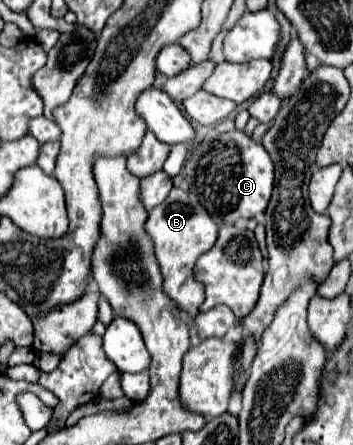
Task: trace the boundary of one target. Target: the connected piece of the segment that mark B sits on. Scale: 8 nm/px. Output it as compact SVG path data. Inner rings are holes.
M172 188L168 198L150 210L146 232L150 234L156 246L156 258L164 274L164 292L182 310L188 310L192 316L196 316L198 306L204 300L204 288L194 278L194 264L204 252L208 252L214 246L218 238L218 226L214 224L206 208L194 198L190 198L190 192L182 188Z

